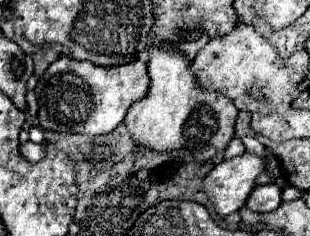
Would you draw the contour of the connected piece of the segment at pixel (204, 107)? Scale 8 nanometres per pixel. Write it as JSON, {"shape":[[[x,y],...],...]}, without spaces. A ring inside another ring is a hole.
{"shape":[[[153,47],[147,67],[151,77],[149,95],[131,105],[123,121],[131,139],[157,153],[169,149],[191,149],[199,165],[211,161],[219,151],[225,151],[233,139],[233,123],[239,113],[233,101],[225,95],[201,89],[189,69],[191,63],[171,49]]]}

